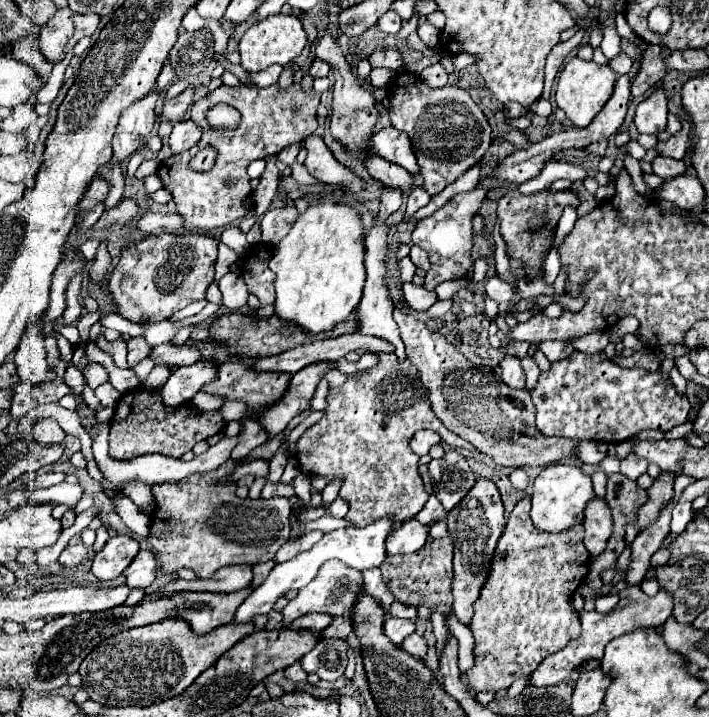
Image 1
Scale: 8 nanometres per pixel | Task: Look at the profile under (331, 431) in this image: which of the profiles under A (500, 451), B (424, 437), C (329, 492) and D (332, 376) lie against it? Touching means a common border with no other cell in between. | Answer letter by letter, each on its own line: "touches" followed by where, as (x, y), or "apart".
A: touches (428, 396)
B: touches (414, 434)
C: touches (340, 485)
D: touches (341, 384)

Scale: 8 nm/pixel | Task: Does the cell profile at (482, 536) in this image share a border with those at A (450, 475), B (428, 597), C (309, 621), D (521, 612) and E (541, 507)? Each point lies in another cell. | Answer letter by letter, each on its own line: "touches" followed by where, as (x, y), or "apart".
A: touches (464, 497)
B: touches (453, 571)
C: apart
D: touches (488, 573)
E: apart

